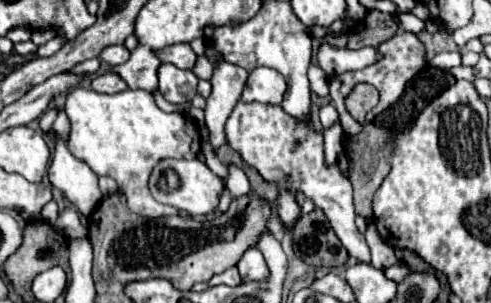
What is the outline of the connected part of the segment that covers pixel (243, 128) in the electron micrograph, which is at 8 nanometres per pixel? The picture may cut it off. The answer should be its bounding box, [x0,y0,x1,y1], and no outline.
[226,102,370,264]

